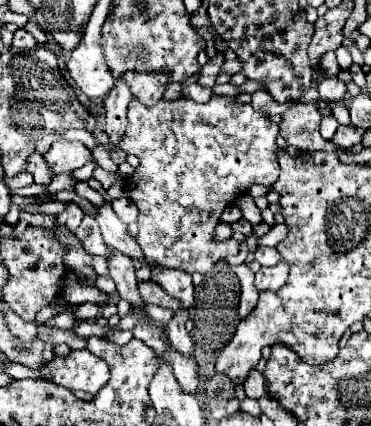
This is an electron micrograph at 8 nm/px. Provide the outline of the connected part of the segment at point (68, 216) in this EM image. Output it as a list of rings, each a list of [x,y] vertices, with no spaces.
[[[69,203],[69,207],[67,207],[67,209],[65,209],[61,215],[57,215],[57,221],[55,221],[55,223],[67,225],[67,227],[69,227],[69,223],[71,223],[71,231],[75,231],[75,229],[79,227],[81,219],[83,219],[83,211],[79,209],[79,205]]]

